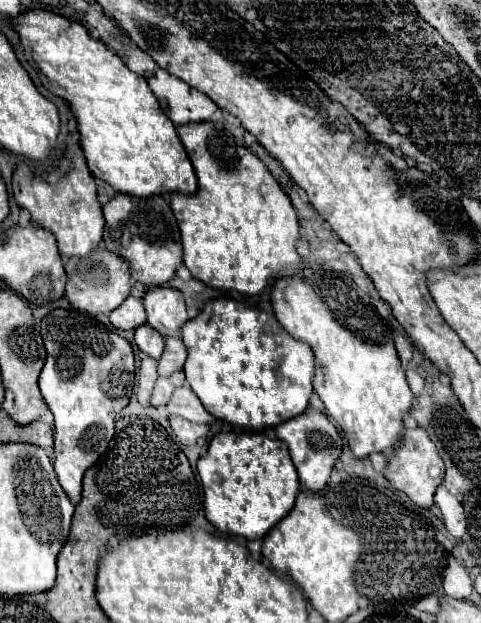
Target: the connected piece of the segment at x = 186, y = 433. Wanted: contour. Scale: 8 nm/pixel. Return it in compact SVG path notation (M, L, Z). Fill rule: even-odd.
M169 416L169 422L171 422L171 428L173 428L173 434L185 446L195 444L197 438L209 434L207 424L193 424L193 422L187 422L185 418L179 418L179 416Z

